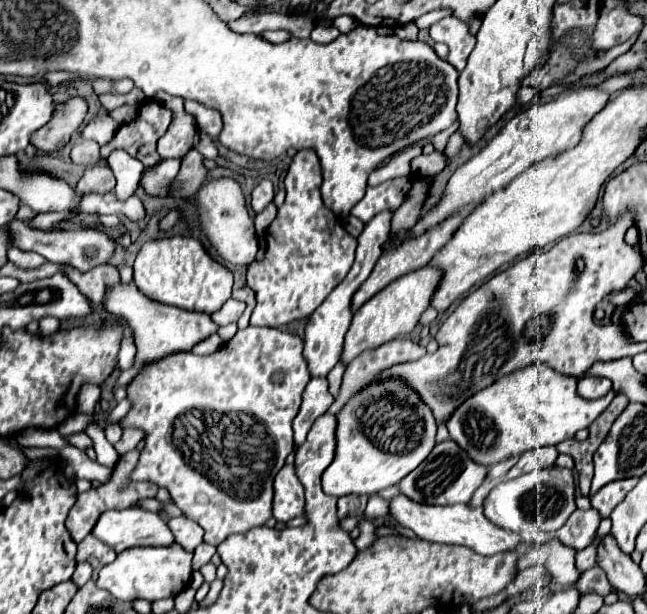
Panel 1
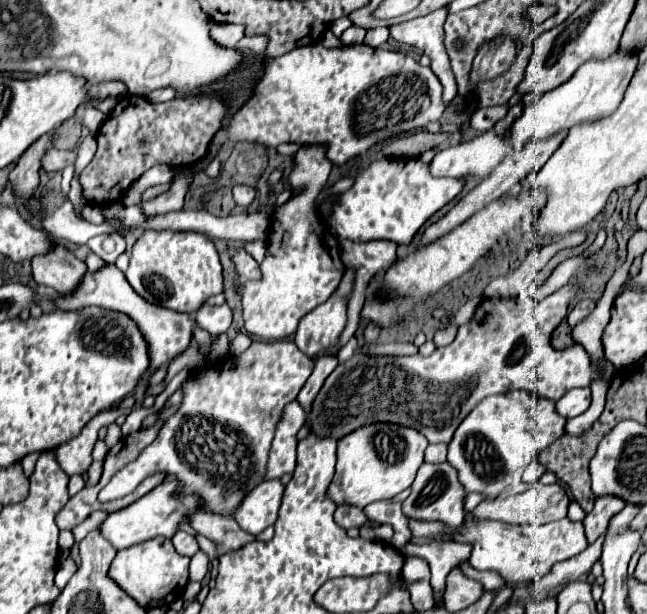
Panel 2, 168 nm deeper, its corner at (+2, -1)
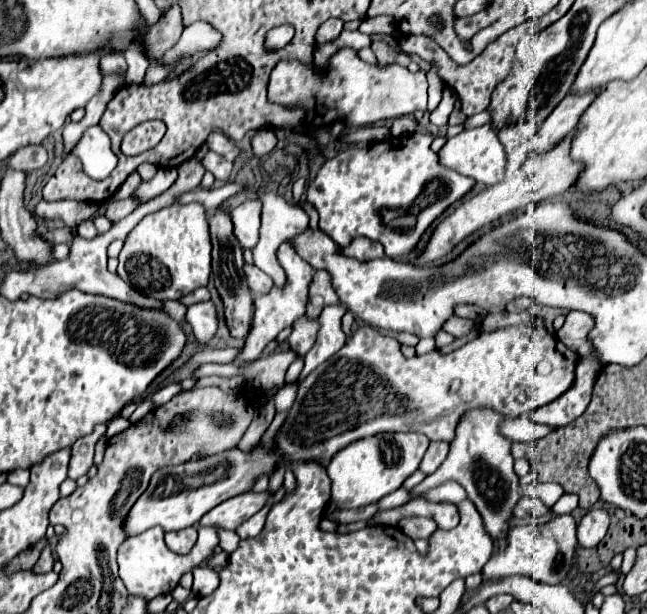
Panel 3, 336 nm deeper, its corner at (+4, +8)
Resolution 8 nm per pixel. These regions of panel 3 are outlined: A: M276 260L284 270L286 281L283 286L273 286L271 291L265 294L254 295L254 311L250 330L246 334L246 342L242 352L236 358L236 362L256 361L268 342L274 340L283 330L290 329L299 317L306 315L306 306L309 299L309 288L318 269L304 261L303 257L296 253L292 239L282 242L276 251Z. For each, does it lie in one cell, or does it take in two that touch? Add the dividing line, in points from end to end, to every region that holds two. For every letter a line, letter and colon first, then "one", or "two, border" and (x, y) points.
A: one

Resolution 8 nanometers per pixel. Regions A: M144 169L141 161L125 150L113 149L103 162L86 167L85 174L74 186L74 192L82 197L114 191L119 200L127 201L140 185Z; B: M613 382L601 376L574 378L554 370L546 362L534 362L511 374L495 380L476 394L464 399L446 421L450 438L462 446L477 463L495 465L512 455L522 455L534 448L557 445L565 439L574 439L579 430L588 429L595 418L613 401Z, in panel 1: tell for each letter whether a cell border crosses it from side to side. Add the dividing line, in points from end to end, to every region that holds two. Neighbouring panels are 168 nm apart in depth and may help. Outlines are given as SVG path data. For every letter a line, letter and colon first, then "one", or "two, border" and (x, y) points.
A: two, border (104, 160), (114, 176), (114, 190)
B: two, border (578, 379), (577, 391), (586, 398), (597, 398), (611, 393)

